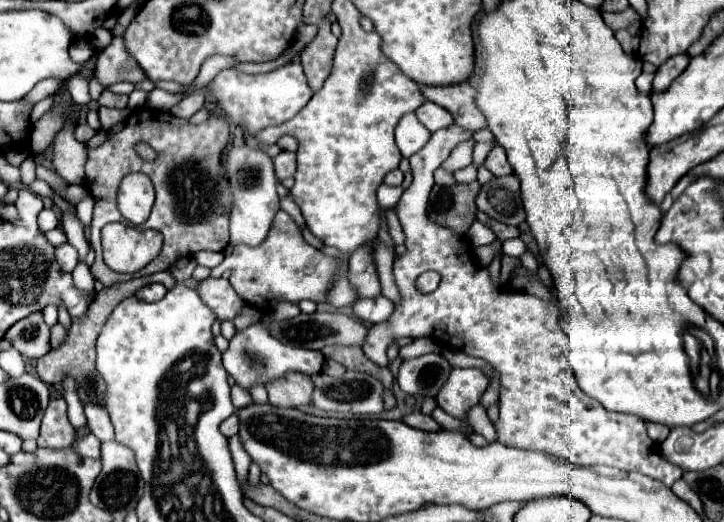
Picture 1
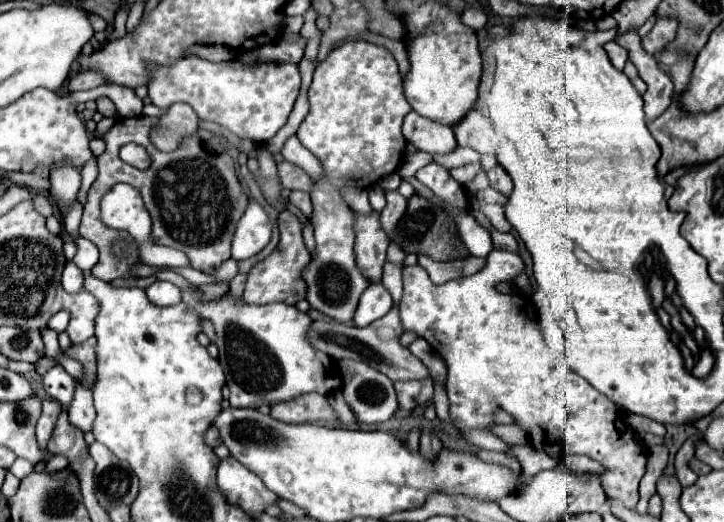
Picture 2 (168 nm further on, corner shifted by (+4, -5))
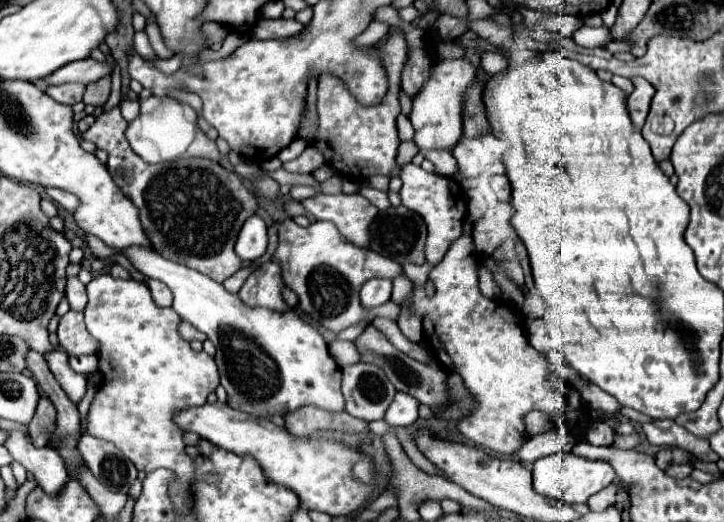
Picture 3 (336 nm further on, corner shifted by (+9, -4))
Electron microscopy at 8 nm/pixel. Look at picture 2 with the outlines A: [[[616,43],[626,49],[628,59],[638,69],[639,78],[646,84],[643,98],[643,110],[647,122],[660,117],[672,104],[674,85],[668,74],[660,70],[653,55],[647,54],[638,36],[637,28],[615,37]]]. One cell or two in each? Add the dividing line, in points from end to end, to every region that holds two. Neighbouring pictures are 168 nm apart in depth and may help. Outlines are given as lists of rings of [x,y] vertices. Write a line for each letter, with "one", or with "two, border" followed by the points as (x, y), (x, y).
A: one

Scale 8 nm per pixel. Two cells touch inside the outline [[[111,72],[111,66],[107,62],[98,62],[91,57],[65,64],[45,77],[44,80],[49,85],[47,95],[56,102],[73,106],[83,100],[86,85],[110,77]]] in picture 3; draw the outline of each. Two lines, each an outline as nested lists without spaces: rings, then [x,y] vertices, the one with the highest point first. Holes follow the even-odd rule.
[[[95,58],[79,59],[76,62],[65,64],[45,77],[48,85],[78,82],[84,85],[95,83],[102,78],[111,76],[111,66],[107,62],[98,62]]]
[[[67,82],[66,84],[49,85],[47,95],[54,98],[56,102],[62,102],[73,106],[73,104],[81,102],[85,94],[86,85],[78,82]]]

